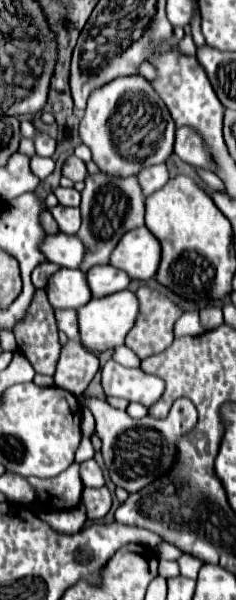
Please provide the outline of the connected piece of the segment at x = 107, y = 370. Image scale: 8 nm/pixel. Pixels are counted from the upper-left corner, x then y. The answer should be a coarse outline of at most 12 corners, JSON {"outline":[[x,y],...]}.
{"outline":[[109,359],[101,369],[105,397],[151,407],[165,383]]}

